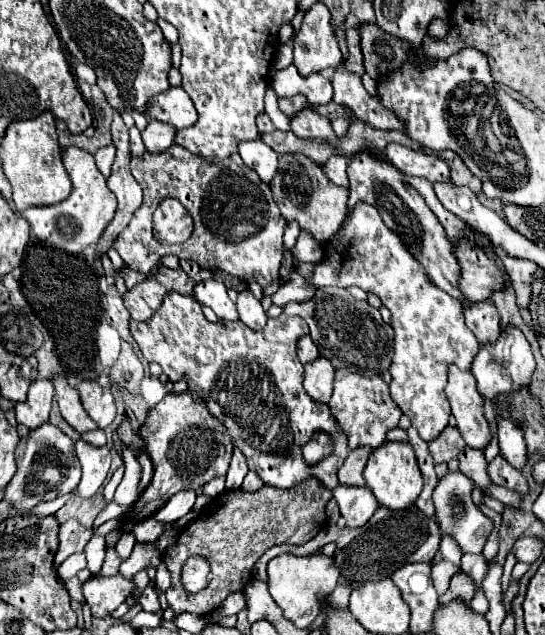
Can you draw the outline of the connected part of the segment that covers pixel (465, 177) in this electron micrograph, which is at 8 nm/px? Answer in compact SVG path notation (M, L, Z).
M456 157L456 159L452 161L450 173L452 173L452 175L450 175L452 183L456 183L456 185L466 185L466 187L470 187L474 193L480 193L480 191L482 191L480 179L476 179L476 177L464 167L464 161L462 161L460 157Z

